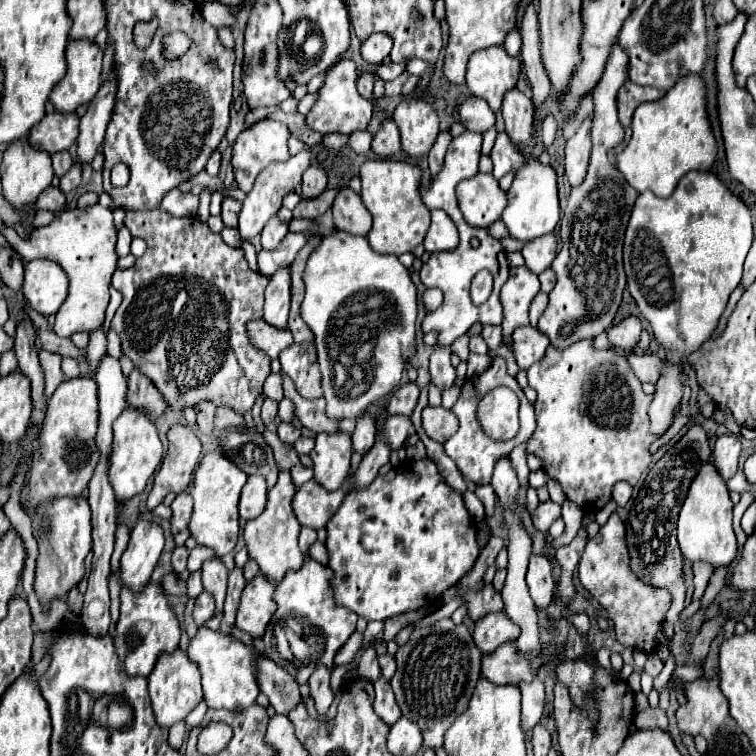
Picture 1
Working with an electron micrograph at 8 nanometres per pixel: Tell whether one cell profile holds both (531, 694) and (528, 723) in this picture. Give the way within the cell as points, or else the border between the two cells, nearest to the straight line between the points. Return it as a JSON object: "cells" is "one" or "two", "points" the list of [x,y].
{"cells":"one","points":[[530,709]]}

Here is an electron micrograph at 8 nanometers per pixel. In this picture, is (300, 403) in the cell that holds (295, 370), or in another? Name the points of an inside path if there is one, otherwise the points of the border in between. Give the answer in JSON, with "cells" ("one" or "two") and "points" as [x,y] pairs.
{"cells":"two","points":[[282,371],[294,382],[294,386],[296,386],[300,396],[307,399],[323,397]]}

